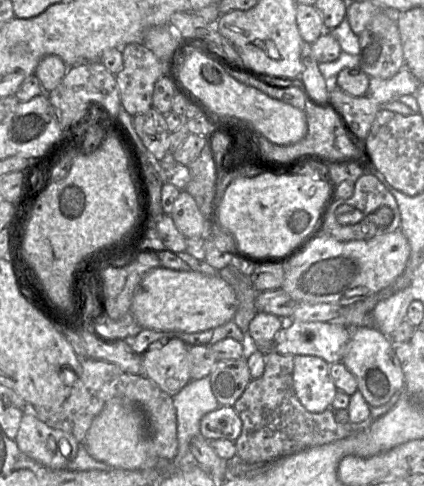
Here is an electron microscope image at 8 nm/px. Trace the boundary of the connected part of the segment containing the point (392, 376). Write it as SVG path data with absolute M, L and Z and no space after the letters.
M375 326L351 329L341 362L356 378L357 388L370 407L384 405L397 391L405 388L405 376L394 352L394 344Z

